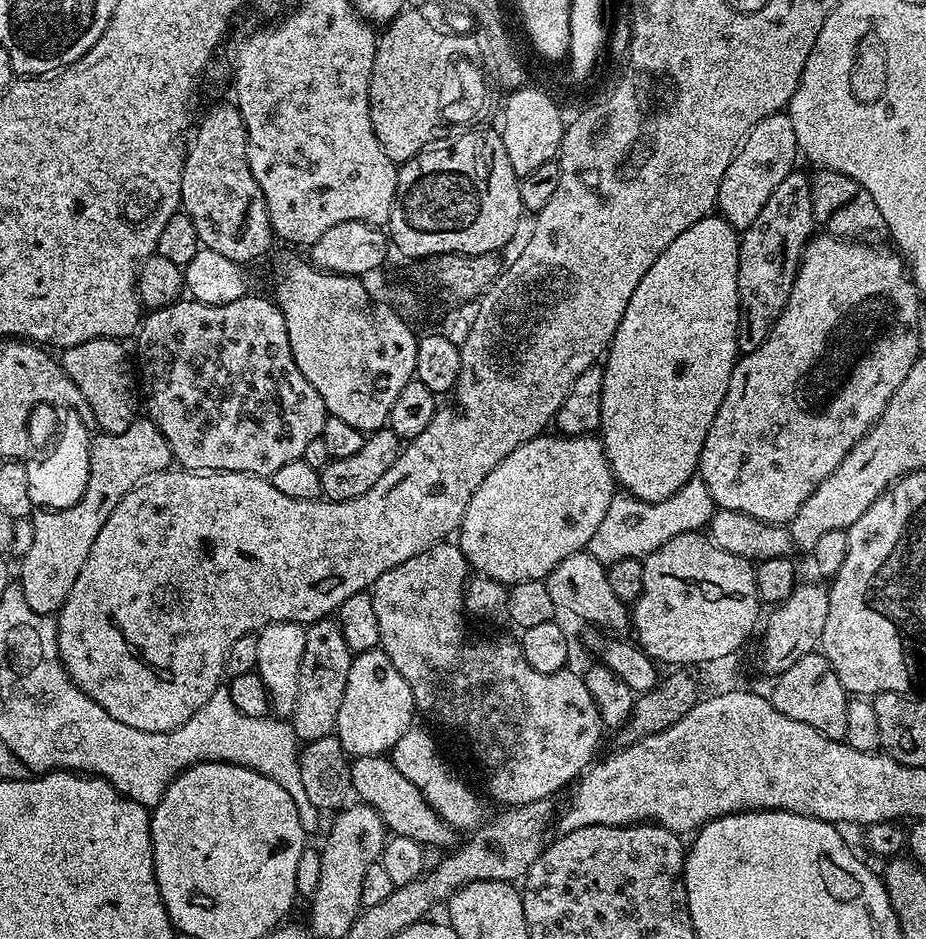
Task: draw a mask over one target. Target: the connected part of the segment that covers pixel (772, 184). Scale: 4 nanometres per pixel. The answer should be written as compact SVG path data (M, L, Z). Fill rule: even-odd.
M787 111L775 112L762 118L762 122L758 122L758 126L754 126L750 134L744 137L736 157L732 159L730 166L726 166L726 174L722 174L716 195L719 215L730 222L732 228L749 228L754 218L758 218L762 206L766 206L770 194L778 190L782 178L786 178L797 167L796 156L798 160L794 122L790 122Z

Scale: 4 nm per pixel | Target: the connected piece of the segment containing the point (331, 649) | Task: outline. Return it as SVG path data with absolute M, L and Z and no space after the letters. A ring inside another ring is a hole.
M325 618L307 625L306 650L302 650L302 666L298 666L298 702L290 717L297 741L307 742L335 733L353 655L342 638L339 619Z

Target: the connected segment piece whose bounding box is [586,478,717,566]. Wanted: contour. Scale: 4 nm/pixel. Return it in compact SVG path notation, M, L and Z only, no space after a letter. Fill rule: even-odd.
M699 478L687 480L678 491L670 494L670 498L662 498L662 502L646 502L636 496L617 494L606 509L598 530L594 530L594 538L590 538L586 551L605 566L622 558L639 560L678 534L707 529L708 521L716 509L706 482Z

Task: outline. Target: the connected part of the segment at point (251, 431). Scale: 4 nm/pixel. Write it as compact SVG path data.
M241 295L229 304L210 306L209 304L199 304L197 300L191 298L181 298L175 304L149 311L143 317L135 340L136 356L134 352L134 360L138 365L139 387L141 389L144 387L142 404L143 407L144 404L148 407L147 419L154 421L158 430L162 430L172 451L172 459L181 469L205 474L209 472L249 472L255 476L271 477L272 472L286 466L286 462L294 462L303 457L310 439L310 433L308 433L310 389L302 370L298 370L298 366L294 362L294 354L290 350L290 338L286 330L286 318L279 306L276 305L275 299L268 297L267 300L264 296Z

